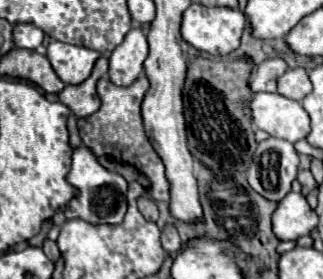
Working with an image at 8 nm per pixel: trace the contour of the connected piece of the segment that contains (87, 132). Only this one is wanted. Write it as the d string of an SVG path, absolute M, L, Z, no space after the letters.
M140 75L132 85L128 87L118 87L114 85L108 77L102 77L96 85L98 97L100 97L100 109L96 113L92 113L90 117L78 119L78 129L80 129L80 137L82 143L96 155L96 157L106 157L108 155L116 155L120 157L124 163L136 167L140 173L144 173L150 179L150 187L148 193L154 201L168 201L170 193L168 193L168 181L164 175L164 165L160 161L160 157L156 155L156 151L152 149L146 133L144 133L144 125L142 125L142 115L140 115L140 101L144 99L144 93L148 91L148 79L146 75Z

